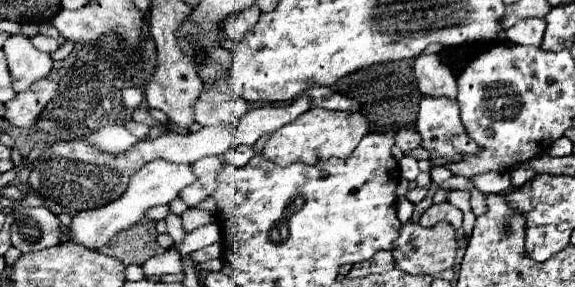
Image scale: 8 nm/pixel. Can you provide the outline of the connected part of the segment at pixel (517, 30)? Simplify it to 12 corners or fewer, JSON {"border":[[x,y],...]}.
{"border":[[545,19],[515,23],[505,37],[515,45],[543,41]]}

